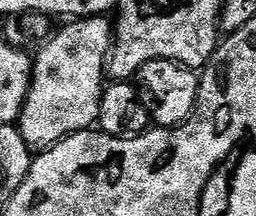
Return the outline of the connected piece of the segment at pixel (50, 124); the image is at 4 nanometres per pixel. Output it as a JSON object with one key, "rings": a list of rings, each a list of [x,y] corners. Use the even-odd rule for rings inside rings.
{"rings":[[[104,17],[72,19],[65,23],[68,24],[57,35],[55,32],[40,52],[35,52],[28,96],[20,111],[20,132],[26,145],[36,153],[47,151],[68,135],[95,128],[100,117],[113,24]]]}

